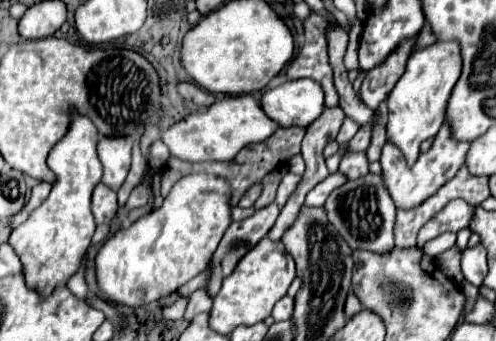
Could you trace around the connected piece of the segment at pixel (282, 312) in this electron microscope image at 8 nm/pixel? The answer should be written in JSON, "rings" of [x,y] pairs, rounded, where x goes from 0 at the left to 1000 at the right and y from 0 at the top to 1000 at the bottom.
{"rings":[[[575,865],[571,877],[563,877],[550,900],[550,935],[554,941],[579,941],[591,918],[591,877],[583,865]]]}

